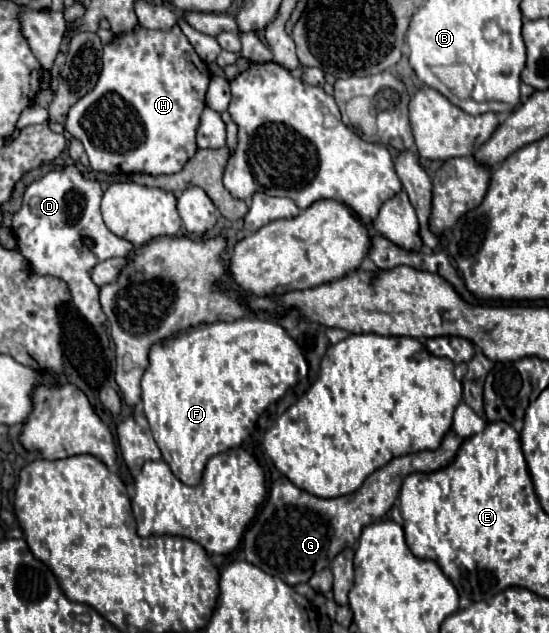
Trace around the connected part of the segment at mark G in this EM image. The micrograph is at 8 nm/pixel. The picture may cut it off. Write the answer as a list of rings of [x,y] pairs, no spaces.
[[[448,432],[438,450],[422,450],[416,454],[392,458],[386,466],[372,472],[356,492],[338,498],[318,498],[294,486],[288,478],[278,478],[272,484],[266,506],[244,536],[246,560],[264,572],[270,572],[272,576],[282,576],[282,580],[286,580],[290,586],[308,582],[312,574],[330,566],[334,556],[342,552],[346,544],[354,546],[364,526],[374,524],[384,514],[388,514],[394,500],[398,498],[402,480],[410,472],[432,472],[444,468],[450,464],[450,460],[454,460],[460,444],[462,438],[458,438],[454,432]]]

